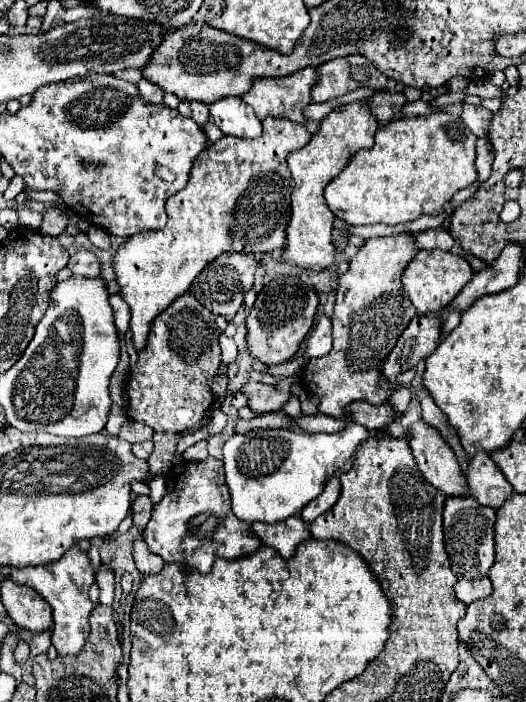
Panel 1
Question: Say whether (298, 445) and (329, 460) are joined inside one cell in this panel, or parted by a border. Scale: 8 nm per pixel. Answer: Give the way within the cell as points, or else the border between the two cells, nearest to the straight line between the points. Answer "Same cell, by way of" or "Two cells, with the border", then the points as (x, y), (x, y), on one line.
Same cell, by way of (329, 450)

